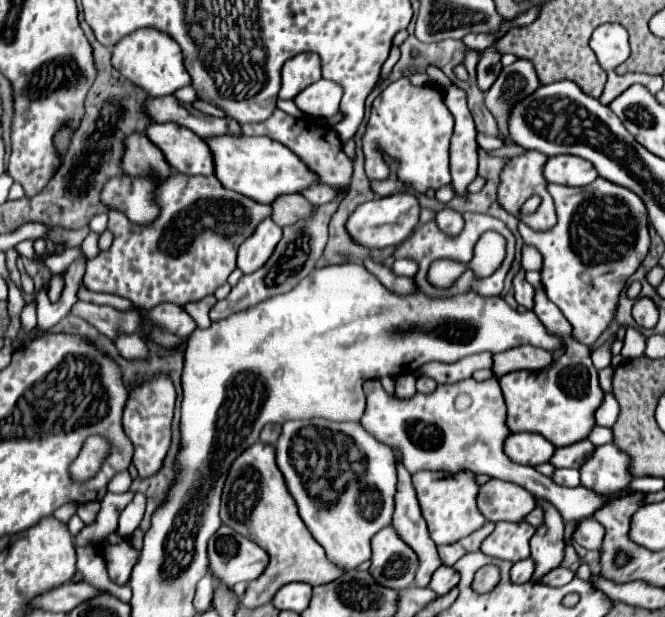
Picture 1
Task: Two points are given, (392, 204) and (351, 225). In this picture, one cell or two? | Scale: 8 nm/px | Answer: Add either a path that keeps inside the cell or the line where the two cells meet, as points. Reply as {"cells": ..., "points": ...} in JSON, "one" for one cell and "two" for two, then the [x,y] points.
{"cells":"one","points":[[376,218]]}

